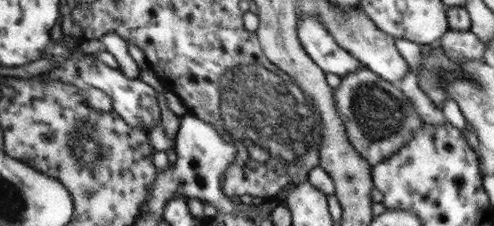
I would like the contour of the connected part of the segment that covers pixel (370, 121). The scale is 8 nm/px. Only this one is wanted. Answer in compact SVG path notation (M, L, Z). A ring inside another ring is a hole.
M362 67L358 73L350 73L341 80L336 89L332 88L334 107L341 117L350 146L371 166L394 155L402 145L406 145L405 141L409 140L412 131L424 125L411 103L408 105L402 90L368 68Z

